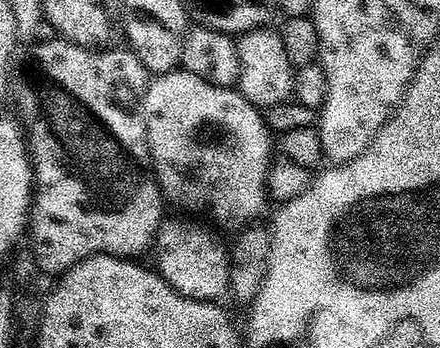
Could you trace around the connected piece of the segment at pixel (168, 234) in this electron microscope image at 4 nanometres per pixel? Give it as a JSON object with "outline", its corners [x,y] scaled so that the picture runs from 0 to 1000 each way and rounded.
{"outline":[[[445,632],[384,635],[368,644],[357,670],[352,730],[357,727],[355,782],[402,842],[432,853],[439,865],[500,868],[502,851],[520,842],[520,753],[525,727],[464,658],[445,647]]]}

